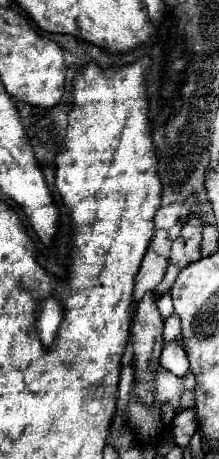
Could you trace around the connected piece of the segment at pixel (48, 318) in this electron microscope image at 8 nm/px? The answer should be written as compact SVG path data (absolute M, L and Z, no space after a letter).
M45 299L45 303L41 303L41 313L37 315L37 331L45 347L53 343L61 315L63 313L61 313L61 305L57 303L57 299Z

